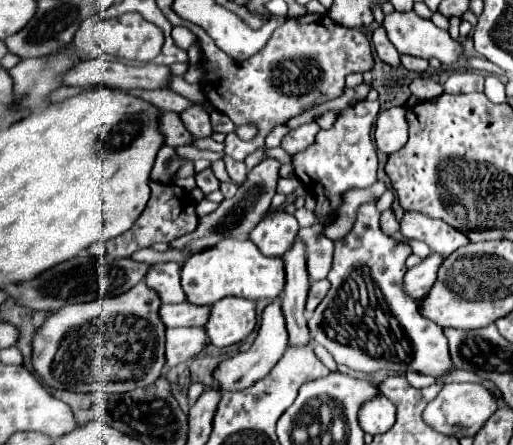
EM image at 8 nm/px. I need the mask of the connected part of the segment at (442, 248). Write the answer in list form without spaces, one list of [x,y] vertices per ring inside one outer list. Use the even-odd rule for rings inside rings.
[[[405,212],[401,220],[401,234],[407,240],[423,240],[433,252],[449,256],[453,250],[469,244],[469,238],[443,220],[433,220],[417,212]]]

